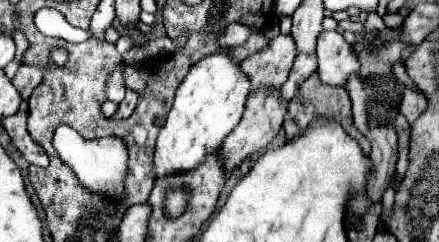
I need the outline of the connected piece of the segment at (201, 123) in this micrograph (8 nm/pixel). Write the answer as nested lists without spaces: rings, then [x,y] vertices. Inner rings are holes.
[[[215,53],[195,63],[179,85],[167,121],[157,135],[153,153],[155,179],[193,171],[205,161],[207,155],[215,153],[223,139],[237,127],[247,95],[249,79],[243,75],[239,63],[233,63],[225,53]]]

